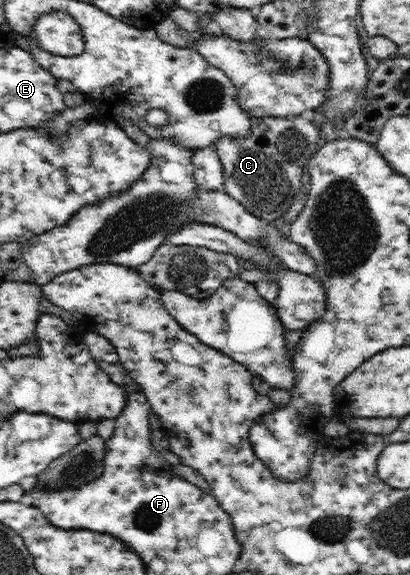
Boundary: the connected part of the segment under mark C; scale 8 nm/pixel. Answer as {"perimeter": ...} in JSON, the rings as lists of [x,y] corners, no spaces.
{"perimeter":[[[309,114],[293,117],[265,117],[254,118],[251,128],[242,137],[222,136],[215,143],[218,158],[224,168],[225,192],[243,204],[248,213],[266,222],[274,221],[286,213],[292,199],[298,194],[302,185],[300,182],[304,166],[320,149],[319,129],[314,125]]]}

